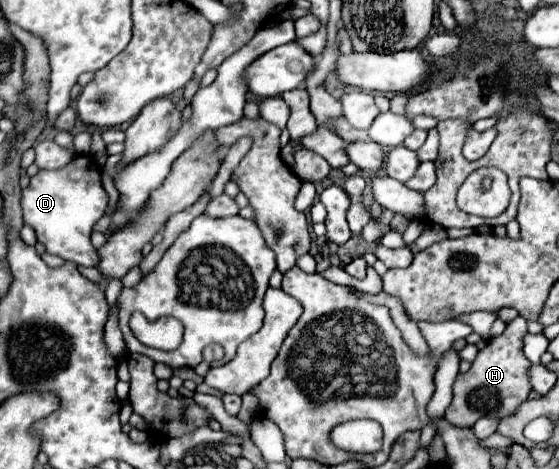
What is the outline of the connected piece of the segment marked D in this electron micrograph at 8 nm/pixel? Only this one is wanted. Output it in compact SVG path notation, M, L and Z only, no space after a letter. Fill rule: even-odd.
M75 156L75 160L57 170L41 170L37 176L31 178L29 186L21 192L21 196L23 220L35 228L37 240L45 244L47 252L57 254L63 260L71 260L79 266L99 266L99 254L91 244L91 230L93 224L103 216L109 196L101 184L101 170L89 156Z

